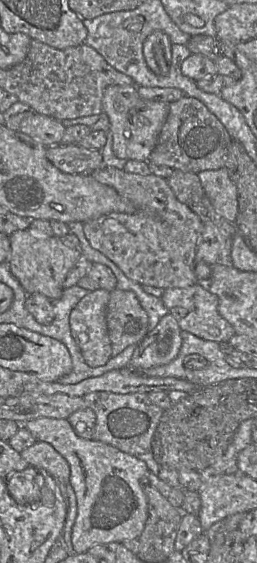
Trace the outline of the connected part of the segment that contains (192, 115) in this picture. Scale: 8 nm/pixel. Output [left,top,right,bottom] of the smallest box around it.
[149,96,232,174]

